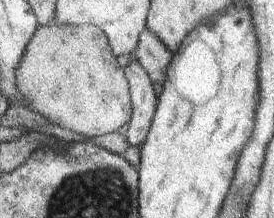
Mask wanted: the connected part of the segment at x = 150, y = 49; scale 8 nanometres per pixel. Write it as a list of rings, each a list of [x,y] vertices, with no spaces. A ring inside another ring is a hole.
[[[146,30],[139,44],[137,62],[146,70],[150,79],[164,85],[168,79],[173,53],[152,32]]]

